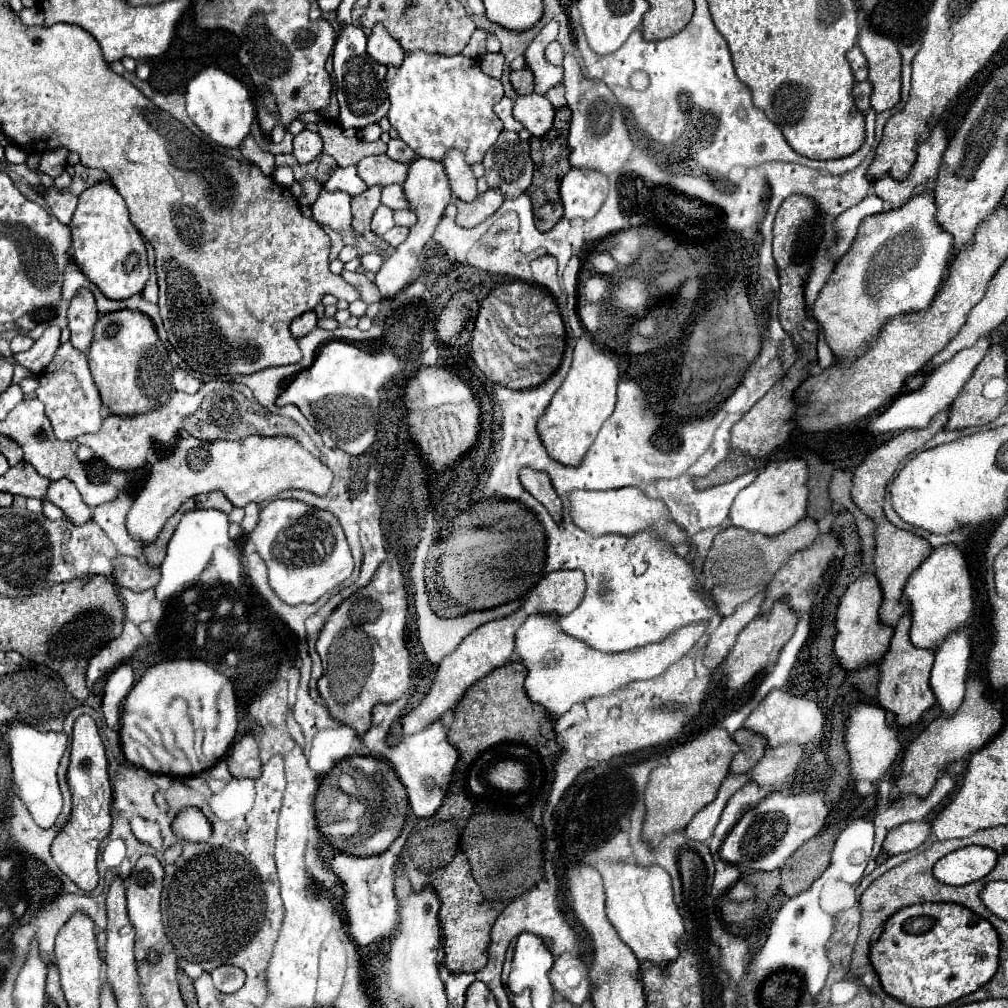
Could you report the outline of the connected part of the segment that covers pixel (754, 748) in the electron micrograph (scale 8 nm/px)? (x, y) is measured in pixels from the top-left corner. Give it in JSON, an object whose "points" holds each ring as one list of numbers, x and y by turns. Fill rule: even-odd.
{"points":[[737,729,733,733,735,743,739,743,739,753,733,757,729,773,731,775,739,775,739,773,747,773,751,767,755,767,755,763,763,757,765,753,765,739,753,731,747,729]]}

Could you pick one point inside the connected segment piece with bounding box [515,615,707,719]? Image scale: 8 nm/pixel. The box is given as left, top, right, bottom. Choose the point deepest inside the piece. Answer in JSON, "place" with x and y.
{"place":[561,671]}

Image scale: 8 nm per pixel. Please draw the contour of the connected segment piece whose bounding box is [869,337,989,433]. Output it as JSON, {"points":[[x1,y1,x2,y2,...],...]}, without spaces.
{"points":[[983,337,979,339,979,343,975,343,973,347,969,349,963,349,959,351,951,361,943,363,941,367,937,367,931,375,927,375,923,387,919,391,911,391,911,393,903,393,899,395,879,417,875,417,871,423,869,423,869,431,891,431,891,433,897,433,897,431,907,431,907,429,923,429,929,425,929,421,945,411,947,407,953,405,955,397,959,395,963,383,973,375,975,367,983,361,985,353,989,349,989,339]]}

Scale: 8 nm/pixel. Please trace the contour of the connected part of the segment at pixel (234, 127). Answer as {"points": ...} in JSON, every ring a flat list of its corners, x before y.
{"points":[[217,67,203,69,187,85,187,113,191,121,217,145,227,149,237,149,249,135,251,123,255,121,255,103,247,87]]}

